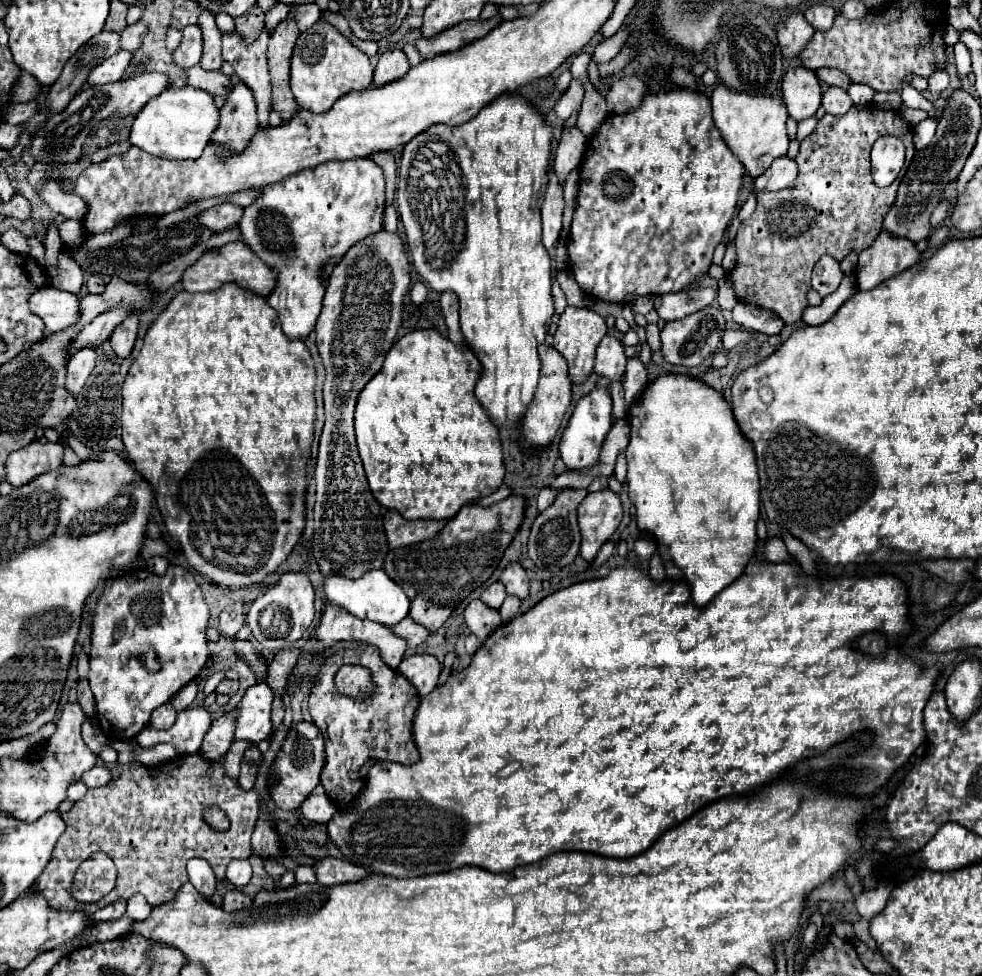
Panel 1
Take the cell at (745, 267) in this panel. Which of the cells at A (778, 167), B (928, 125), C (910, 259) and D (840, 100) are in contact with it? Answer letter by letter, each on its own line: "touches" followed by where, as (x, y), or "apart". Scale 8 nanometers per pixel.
A: touches (786, 187)
B: touches (912, 135)
C: touches (871, 244)
D: touches (841, 114)

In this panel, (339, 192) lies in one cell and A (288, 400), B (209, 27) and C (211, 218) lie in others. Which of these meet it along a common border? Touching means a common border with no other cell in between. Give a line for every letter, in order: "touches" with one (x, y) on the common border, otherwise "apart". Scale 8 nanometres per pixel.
A: touches (279, 323)
B: apart
C: touches (242, 215)

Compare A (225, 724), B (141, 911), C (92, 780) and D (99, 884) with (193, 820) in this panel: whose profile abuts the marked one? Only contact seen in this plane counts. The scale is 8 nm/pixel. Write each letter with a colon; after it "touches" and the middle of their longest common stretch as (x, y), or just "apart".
A: touches (209, 758)
B: touches (143, 897)
C: touches (100, 786)
D: touches (103, 896)

